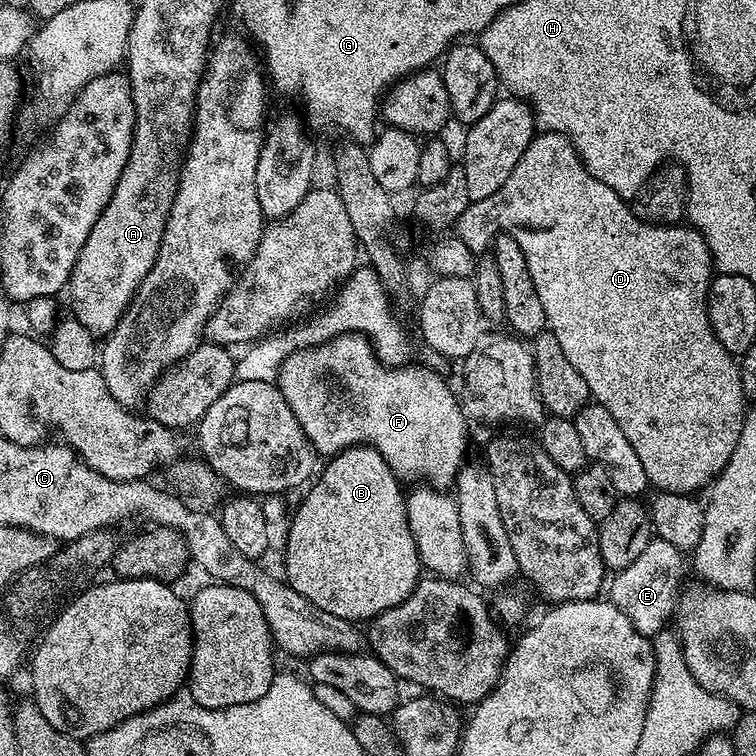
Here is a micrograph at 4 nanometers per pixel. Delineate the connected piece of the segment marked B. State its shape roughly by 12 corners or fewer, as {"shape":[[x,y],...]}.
{"shape":[[365,444],[291,513],[286,580],[371,622],[422,579],[406,492]]}

